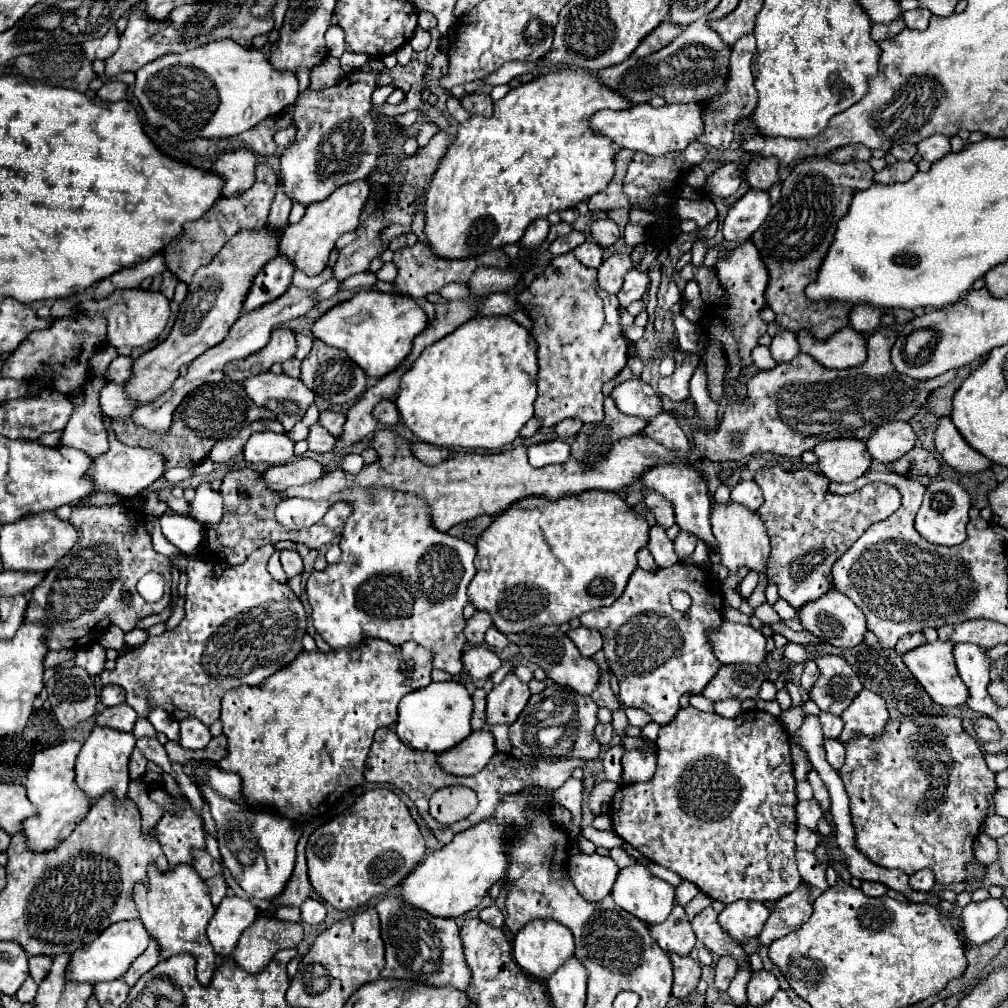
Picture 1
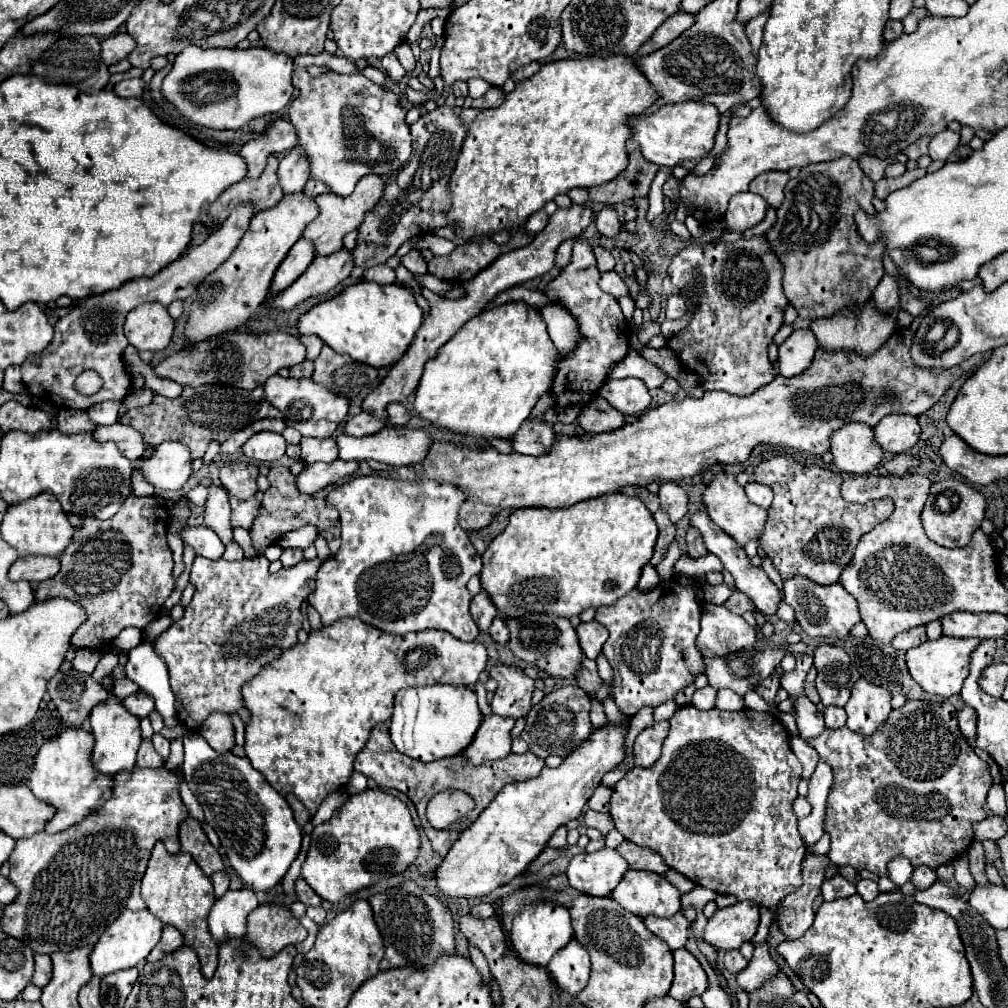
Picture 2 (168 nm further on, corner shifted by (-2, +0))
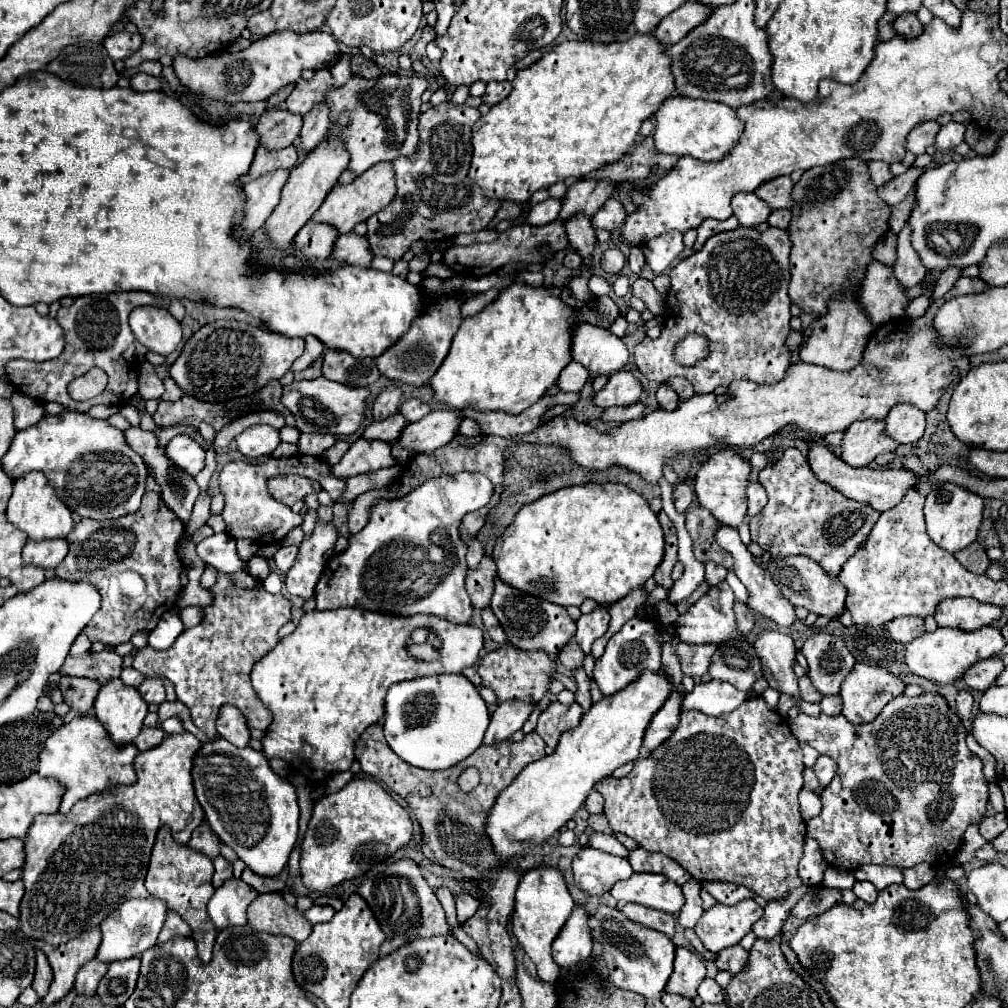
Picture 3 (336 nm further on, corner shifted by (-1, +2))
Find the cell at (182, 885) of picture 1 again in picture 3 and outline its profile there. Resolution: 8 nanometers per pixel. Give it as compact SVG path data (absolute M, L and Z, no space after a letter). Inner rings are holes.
M169 826L159 828L157 840L151 852L151 860L149 860L145 886L151 892L151 896L165 900L169 910L175 910L177 914L181 914L181 918L193 928L193 940L197 942L199 958L203 962L211 960L211 950L217 936L215 926L207 914L207 902L215 892L211 886L211 876L213 876L213 862L203 852L193 850L187 844L177 844L171 836Z

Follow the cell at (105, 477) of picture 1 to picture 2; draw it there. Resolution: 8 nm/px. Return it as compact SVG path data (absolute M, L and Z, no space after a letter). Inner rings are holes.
M162 442L156 446L152 456L140 456L134 462L134 472L140 472L146 482L150 482L156 490L178 490L186 484L192 458L184 444Z

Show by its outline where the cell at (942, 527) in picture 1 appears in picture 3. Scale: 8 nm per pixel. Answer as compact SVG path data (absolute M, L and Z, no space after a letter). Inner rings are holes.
M941 484L935 490L931 490L927 496L927 504L925 504L927 534L945 550L959 552L967 548L971 542L975 542L977 530L983 520L983 506L985 502L981 496L955 484Z

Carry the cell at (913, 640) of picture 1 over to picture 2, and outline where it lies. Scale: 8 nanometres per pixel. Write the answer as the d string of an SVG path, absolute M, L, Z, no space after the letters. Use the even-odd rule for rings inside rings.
M916 626L916 628L900 632L900 636L896 636L896 640L892 640L892 646L900 648L900 650L910 650L914 646L920 646L922 642L926 642L926 628Z

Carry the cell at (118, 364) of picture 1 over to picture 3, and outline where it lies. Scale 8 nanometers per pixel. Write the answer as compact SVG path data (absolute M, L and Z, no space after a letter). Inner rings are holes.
M215 320L187 340L169 372L185 394L205 402L223 402L253 394L269 380L283 378L303 350L305 342L301 338L289 338L237 320Z

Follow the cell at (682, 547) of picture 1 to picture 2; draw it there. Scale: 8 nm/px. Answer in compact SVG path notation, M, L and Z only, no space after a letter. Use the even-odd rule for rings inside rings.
M690 528L688 534L686 534L686 550L688 550L688 554L694 556L694 558L704 556L704 554L708 552L708 550L704 548L704 542L702 542L700 532L696 532L694 528Z

